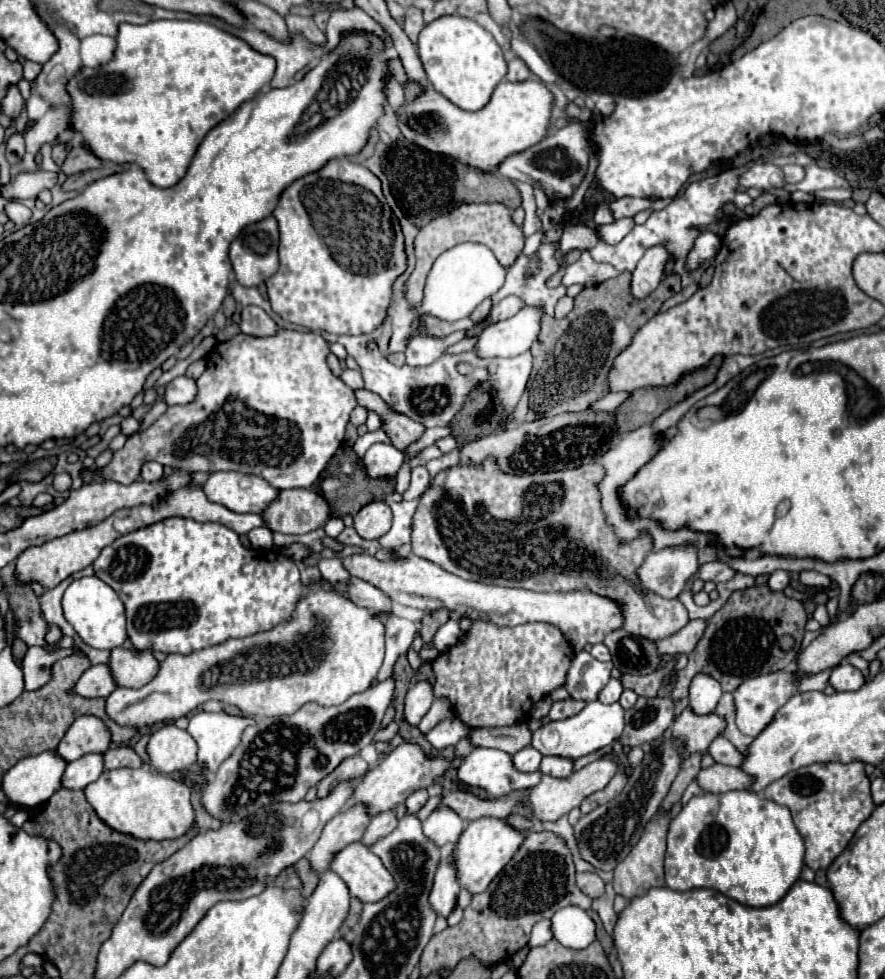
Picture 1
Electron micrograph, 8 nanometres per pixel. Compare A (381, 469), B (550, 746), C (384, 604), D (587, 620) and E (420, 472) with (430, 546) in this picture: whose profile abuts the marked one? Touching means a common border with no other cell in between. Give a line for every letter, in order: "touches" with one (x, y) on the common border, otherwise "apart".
A: apart
B: apart
C: apart
D: touches (520, 587)
E: touches (424, 489)

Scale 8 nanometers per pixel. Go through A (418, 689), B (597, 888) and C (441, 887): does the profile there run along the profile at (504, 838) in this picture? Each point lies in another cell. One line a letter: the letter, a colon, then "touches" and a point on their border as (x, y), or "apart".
A: apart
B: apart
C: touches (456, 870)

